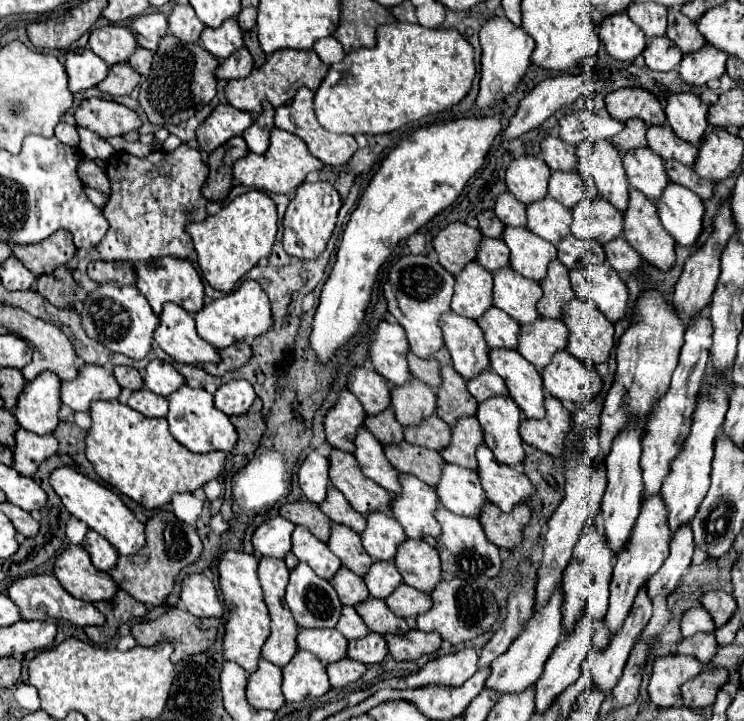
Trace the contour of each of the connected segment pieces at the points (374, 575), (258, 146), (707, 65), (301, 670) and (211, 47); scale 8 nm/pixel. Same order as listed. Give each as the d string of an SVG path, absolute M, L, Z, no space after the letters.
M378 561L370 567L368 575L364 577L370 597L386 599L398 585L402 585L402 577L394 565L394 561Z
M264 101L262 107L264 107L264 111L260 113L260 117L242 135L246 139L246 143L248 143L248 149L252 153L258 153L258 155L264 153L268 149L268 145L270 145L270 131L274 129L274 115L276 115L274 107L268 101Z
M706 45L696 53L684 55L678 67L680 79L688 85L706 85L712 79L720 79L726 73L726 59L728 55Z
M298 651L292 661L282 669L282 675L282 693L288 703L316 699L330 691L326 667L308 651Z
M236 19L224 21L218 29L204 29L200 35L202 47L212 53L216 59L226 59L230 53L240 49L242 43L242 29L238 27Z

